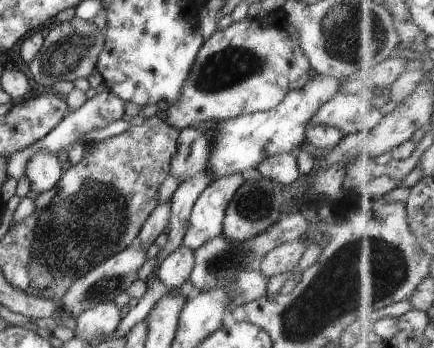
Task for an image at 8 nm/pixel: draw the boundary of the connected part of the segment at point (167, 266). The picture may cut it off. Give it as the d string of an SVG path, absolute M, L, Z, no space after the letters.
M179 245L158 263L155 269L155 275L170 290L178 288L188 279L193 266L193 250Z

